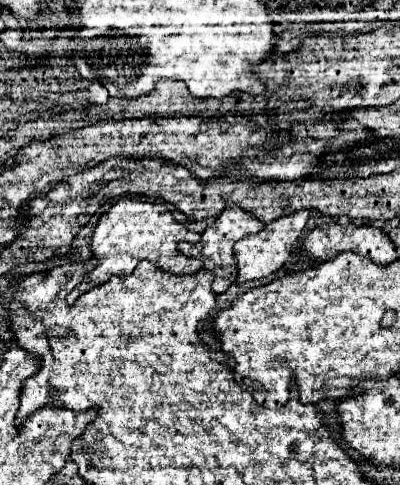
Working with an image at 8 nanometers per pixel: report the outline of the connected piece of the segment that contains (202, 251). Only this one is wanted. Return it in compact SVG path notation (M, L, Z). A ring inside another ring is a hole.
M231 206L231 208L225 208L211 226L207 226L207 230L203 232L199 244L195 246L189 246L187 242L181 242L179 244L179 250L183 254L189 254L189 256L199 256L205 264L207 270L211 270L215 274L215 284L213 284L213 292L215 294L221 294L225 292L237 278L237 266L235 266L235 258L233 258L233 244L249 234L255 234L263 228L263 224L253 218L251 214L247 214L245 210L241 210L239 206Z

